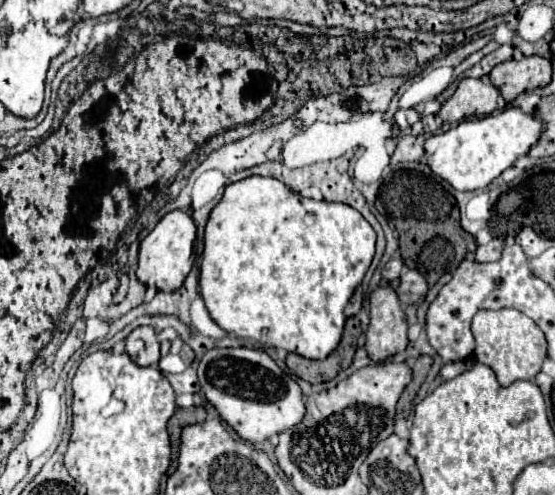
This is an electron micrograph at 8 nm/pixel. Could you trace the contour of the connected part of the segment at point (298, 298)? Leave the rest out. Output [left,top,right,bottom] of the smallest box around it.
[200,177,374,361]

